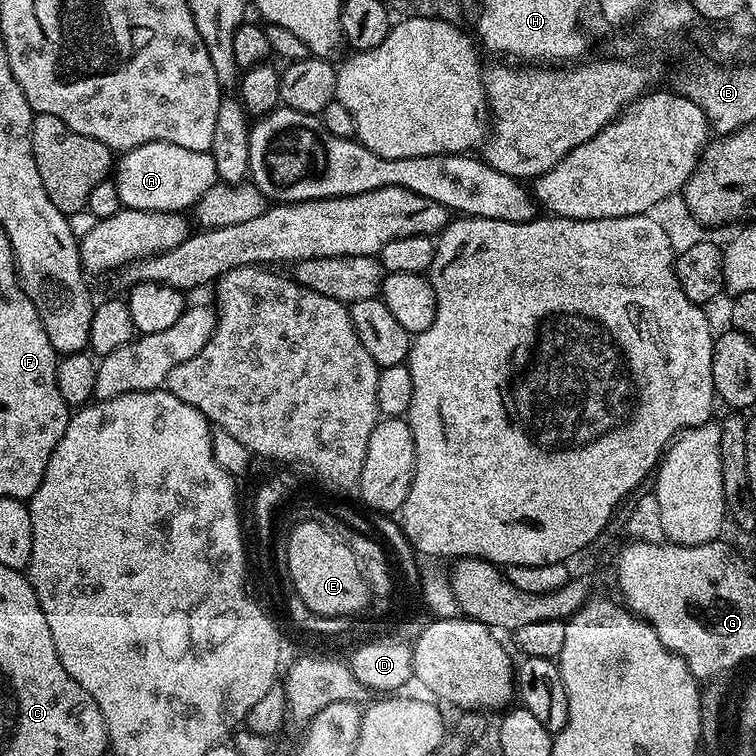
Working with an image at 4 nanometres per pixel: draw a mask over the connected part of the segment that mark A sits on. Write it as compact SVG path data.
M150 142L123 153L115 161L114 179L121 205L143 212L183 213L184 208L191 209L210 186L218 183L211 152L186 150L186 146L166 142Z

